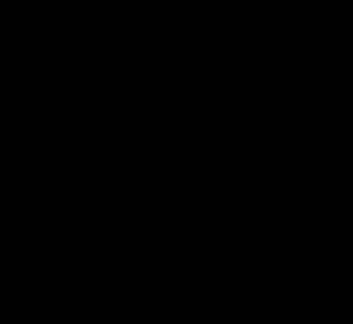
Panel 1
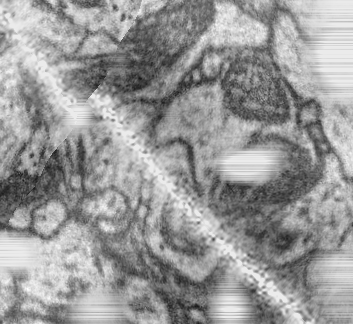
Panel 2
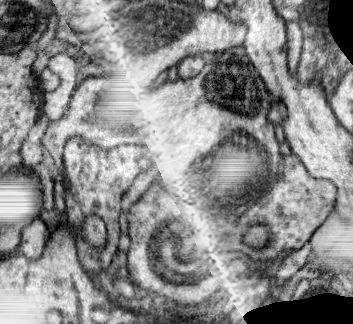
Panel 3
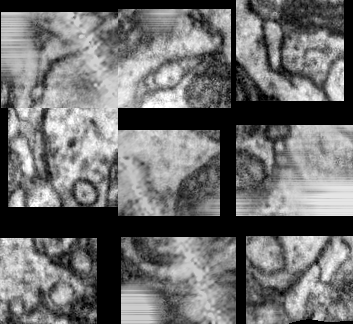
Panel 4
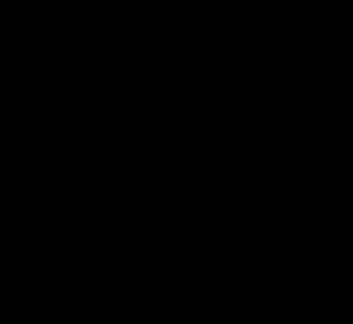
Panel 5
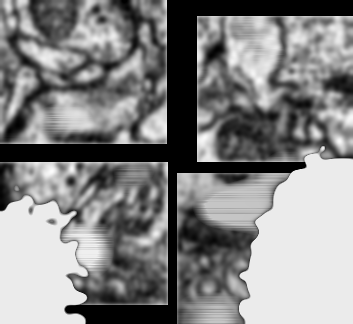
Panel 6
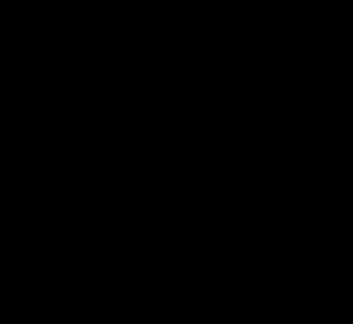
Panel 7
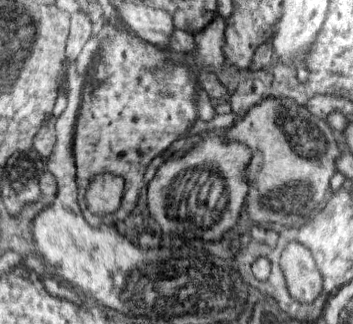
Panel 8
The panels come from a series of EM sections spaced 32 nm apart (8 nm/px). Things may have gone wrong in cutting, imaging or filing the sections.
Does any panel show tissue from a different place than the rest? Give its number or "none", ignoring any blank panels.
none

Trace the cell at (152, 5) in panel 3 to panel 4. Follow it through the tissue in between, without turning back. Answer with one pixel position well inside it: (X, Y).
(125, 47)

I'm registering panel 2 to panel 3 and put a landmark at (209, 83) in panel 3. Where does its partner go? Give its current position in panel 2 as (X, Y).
(232, 87)

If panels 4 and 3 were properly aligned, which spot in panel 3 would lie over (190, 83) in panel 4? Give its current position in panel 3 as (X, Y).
(210, 74)

